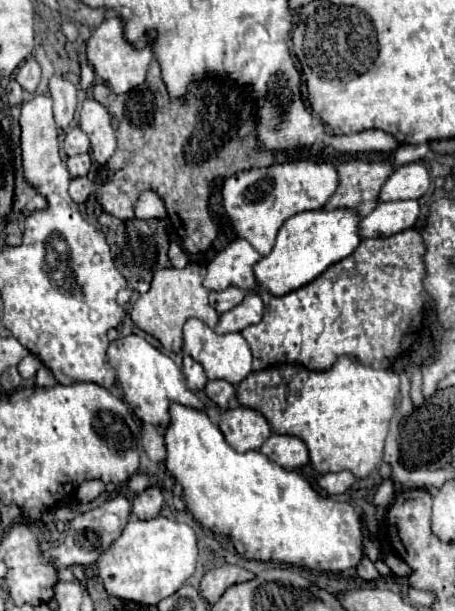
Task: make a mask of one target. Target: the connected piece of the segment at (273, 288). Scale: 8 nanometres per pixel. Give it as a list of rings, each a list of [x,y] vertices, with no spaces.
[[[345,207],[331,211],[329,209],[303,211],[287,219],[279,229],[273,251],[253,267],[259,289],[265,287],[273,295],[283,295],[297,287],[303,287],[305,283],[311,283],[329,265],[341,261],[343,257],[351,255],[357,249],[357,245],[361,243],[359,221],[361,221],[359,213]]]

